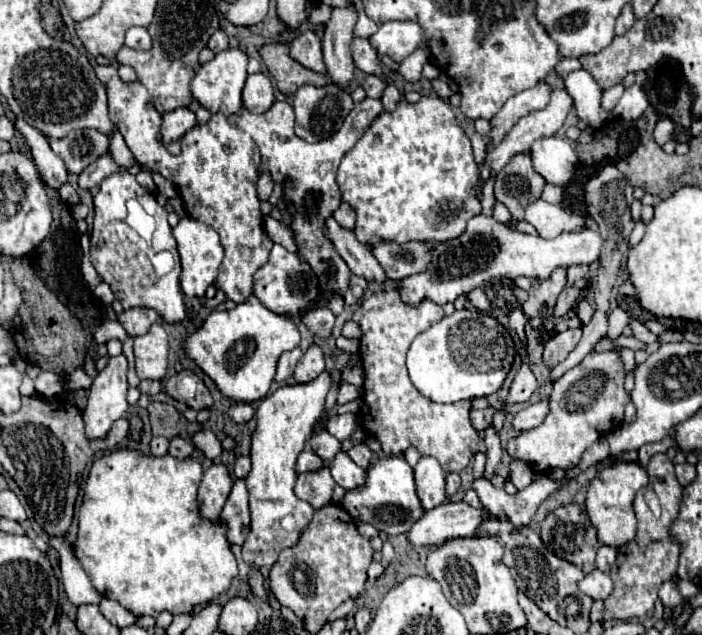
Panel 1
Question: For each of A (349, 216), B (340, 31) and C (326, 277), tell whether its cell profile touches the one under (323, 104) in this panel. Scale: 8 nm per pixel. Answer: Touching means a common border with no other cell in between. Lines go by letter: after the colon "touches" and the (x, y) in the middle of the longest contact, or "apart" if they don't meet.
A: apart
B: touches (336, 84)
C: touches (318, 140)

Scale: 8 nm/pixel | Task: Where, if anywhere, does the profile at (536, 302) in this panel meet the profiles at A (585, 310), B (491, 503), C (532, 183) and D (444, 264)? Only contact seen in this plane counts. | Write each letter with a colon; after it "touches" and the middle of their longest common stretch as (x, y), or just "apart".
A: apart
B: apart
C: apart
D: touches (550, 274)

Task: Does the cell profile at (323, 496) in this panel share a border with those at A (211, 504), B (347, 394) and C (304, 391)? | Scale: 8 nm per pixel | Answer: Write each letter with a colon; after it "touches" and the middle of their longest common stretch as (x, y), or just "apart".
A: apart
B: apart
C: touches (299, 497)

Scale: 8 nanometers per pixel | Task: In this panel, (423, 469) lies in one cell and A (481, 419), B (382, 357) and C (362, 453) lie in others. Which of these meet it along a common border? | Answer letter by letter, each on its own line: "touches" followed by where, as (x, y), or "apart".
A: apart
B: touches (437, 460)
C: apart

